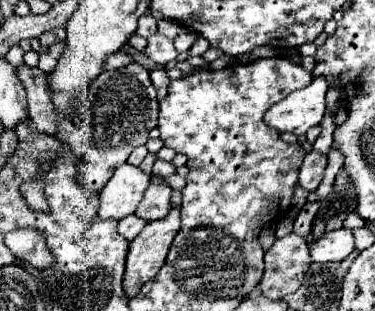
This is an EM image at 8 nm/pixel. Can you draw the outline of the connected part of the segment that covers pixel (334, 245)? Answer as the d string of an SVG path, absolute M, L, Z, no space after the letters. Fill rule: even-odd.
M345 227L337 231L325 233L311 245L311 259L325 263L325 261L343 261L355 249L353 233Z

